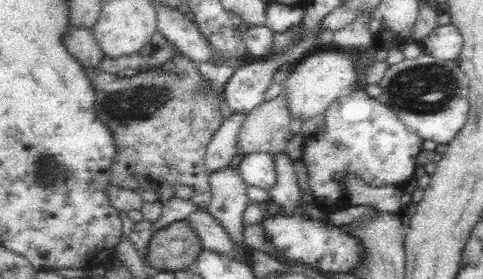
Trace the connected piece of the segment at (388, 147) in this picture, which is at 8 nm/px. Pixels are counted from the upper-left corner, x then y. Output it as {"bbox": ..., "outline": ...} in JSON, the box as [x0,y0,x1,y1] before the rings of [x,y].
{"bbox":[301,87,424,212],"outline":[[[357,87],[348,91],[347,94],[340,96],[336,101],[334,101],[323,113],[324,115],[324,124],[325,128],[323,128],[319,132],[314,132],[307,136],[304,142],[304,148],[302,148],[302,156],[301,160],[304,162],[304,166],[306,167],[306,172],[308,176],[308,184],[309,188],[314,196],[314,204],[324,212],[332,212],[340,208],[344,208],[346,206],[350,206],[347,204],[347,198],[345,198],[345,188],[343,188],[343,176],[348,172],[352,172],[352,176],[358,177],[362,179],[362,181],[368,183],[370,186],[386,186],[386,185],[400,185],[402,187],[412,179],[416,168],[416,156],[420,154],[420,151],[423,150],[422,142],[424,139],[419,137],[416,133],[412,132],[397,116],[396,113],[386,104],[380,102],[376,98],[370,98],[367,92],[363,90],[363,88]]]}

